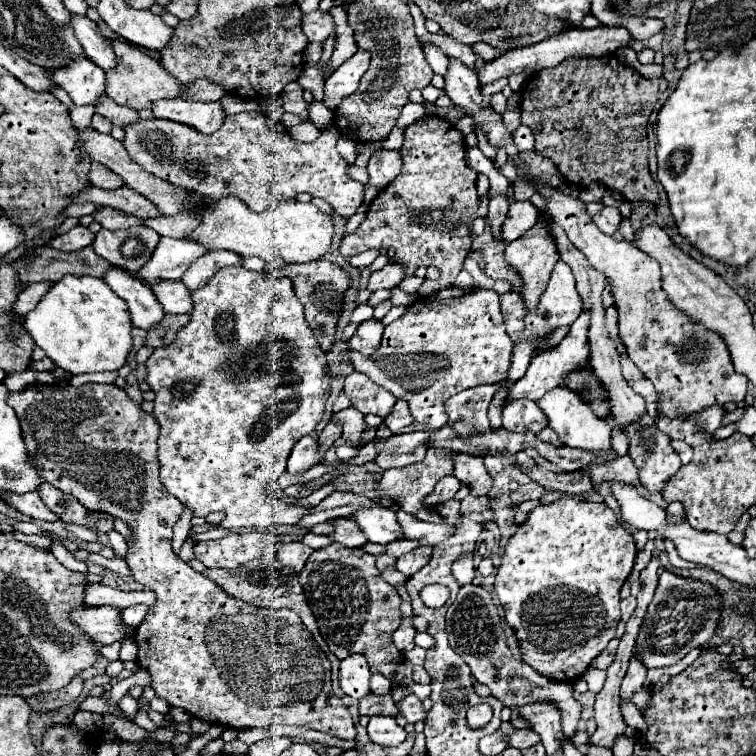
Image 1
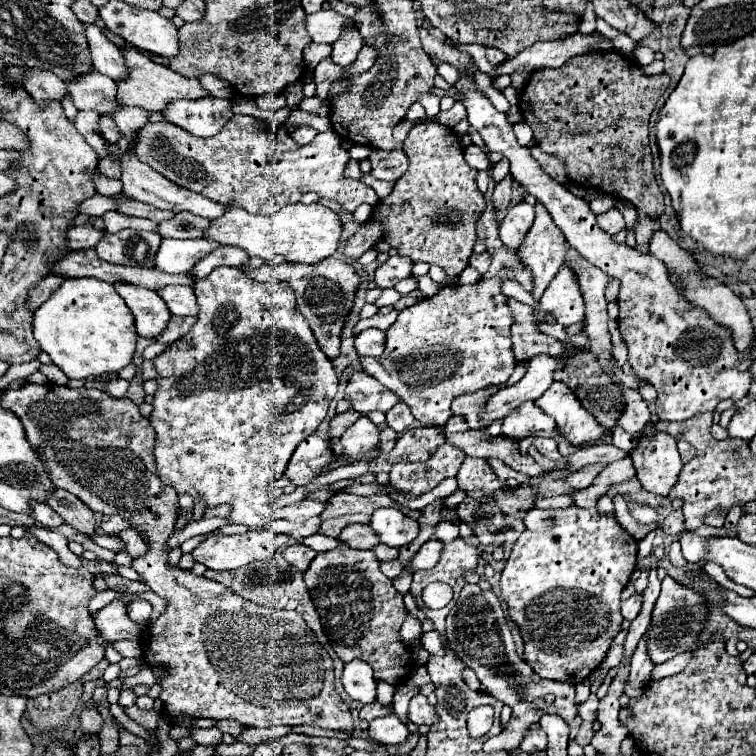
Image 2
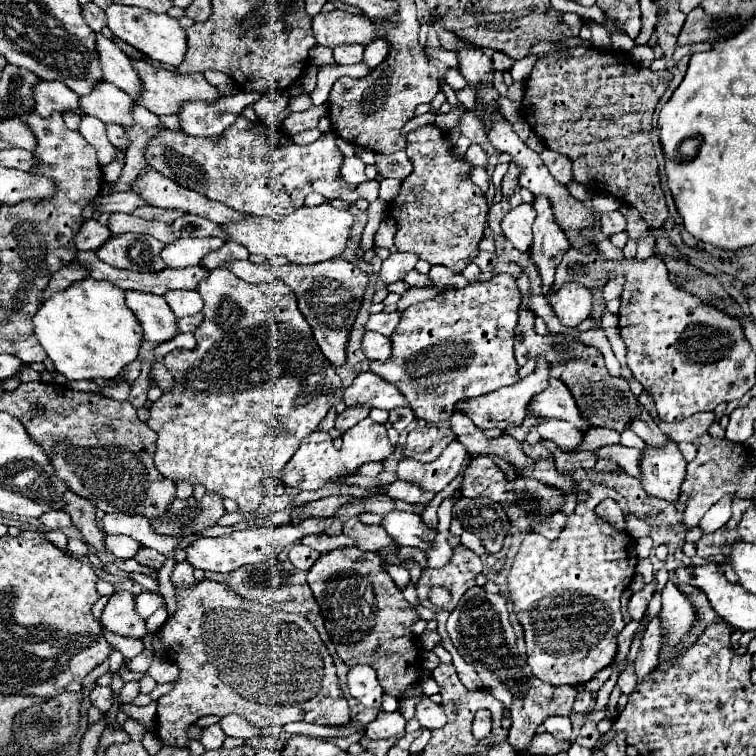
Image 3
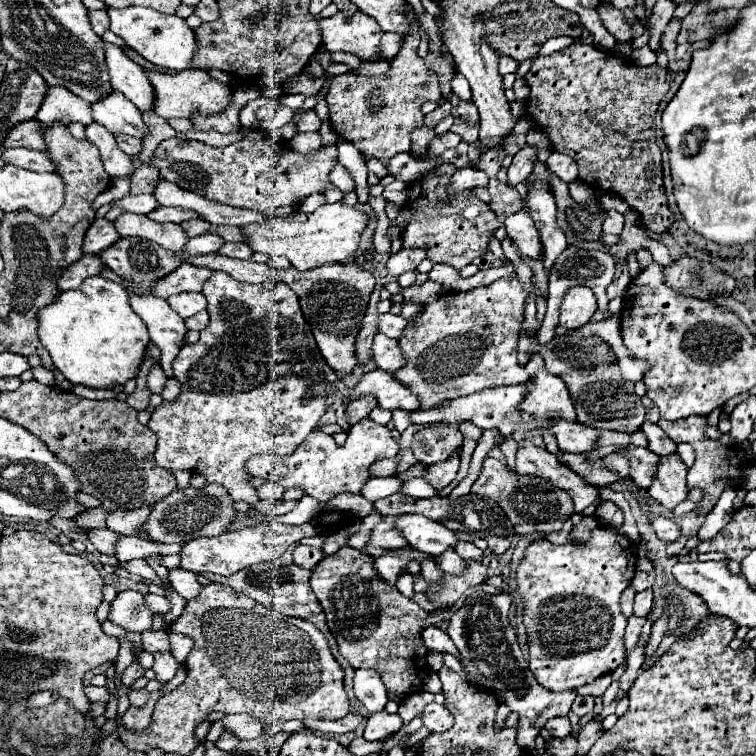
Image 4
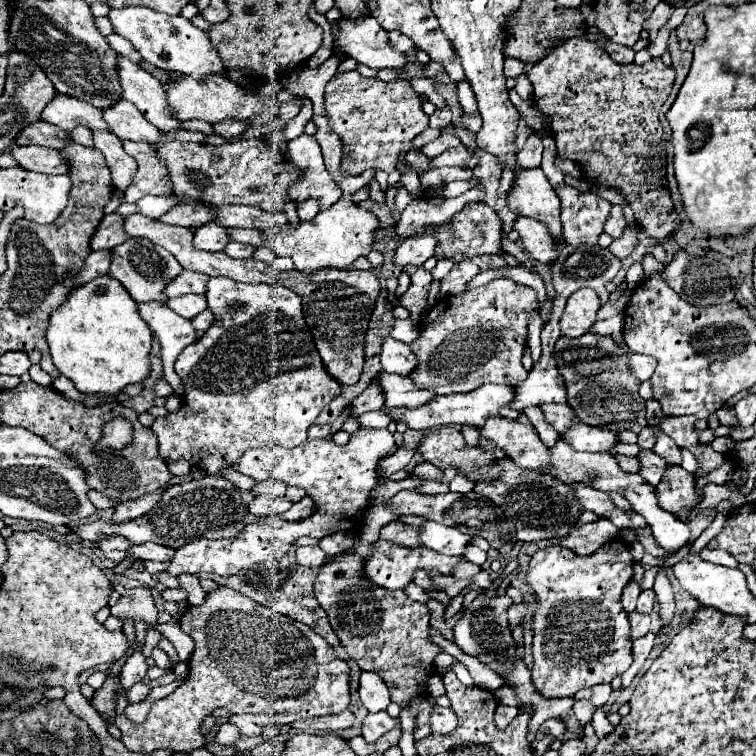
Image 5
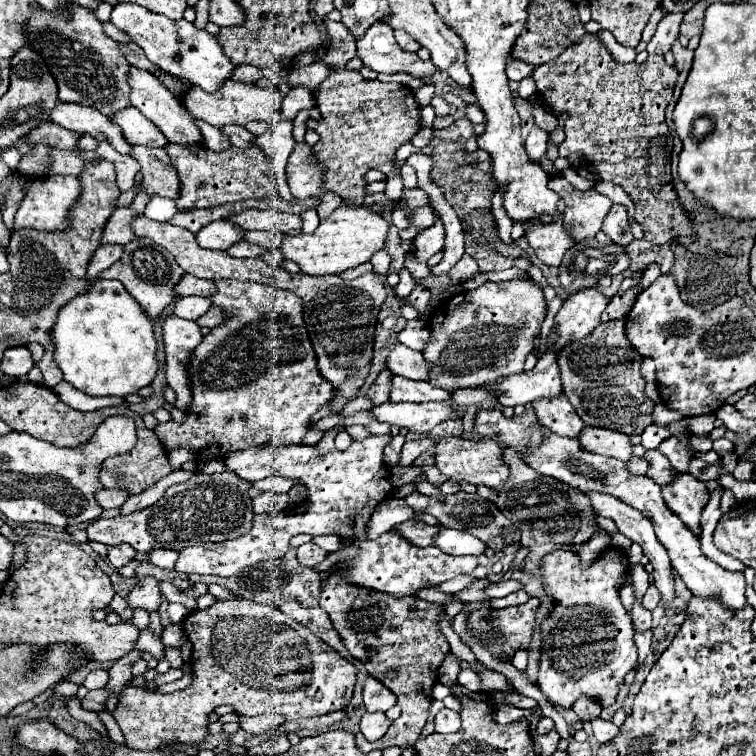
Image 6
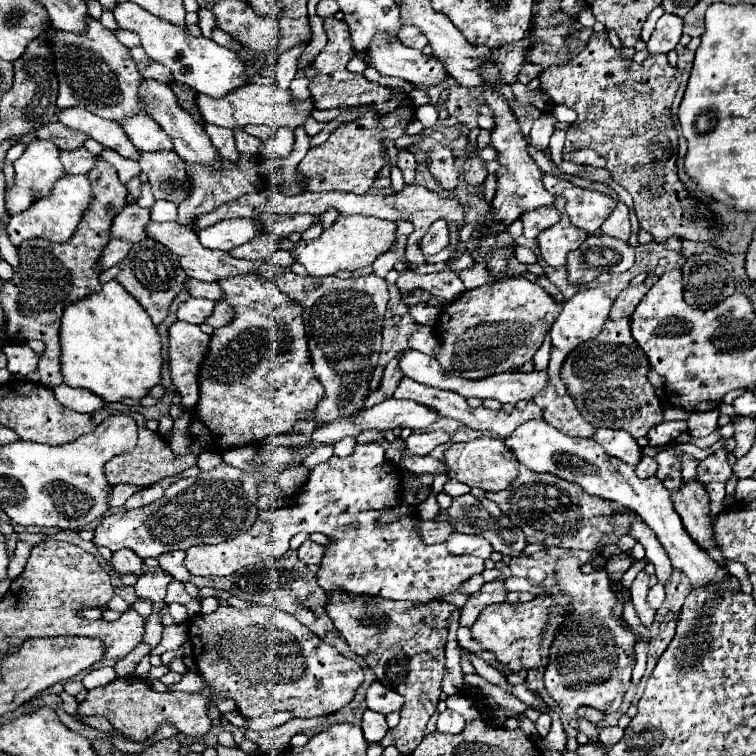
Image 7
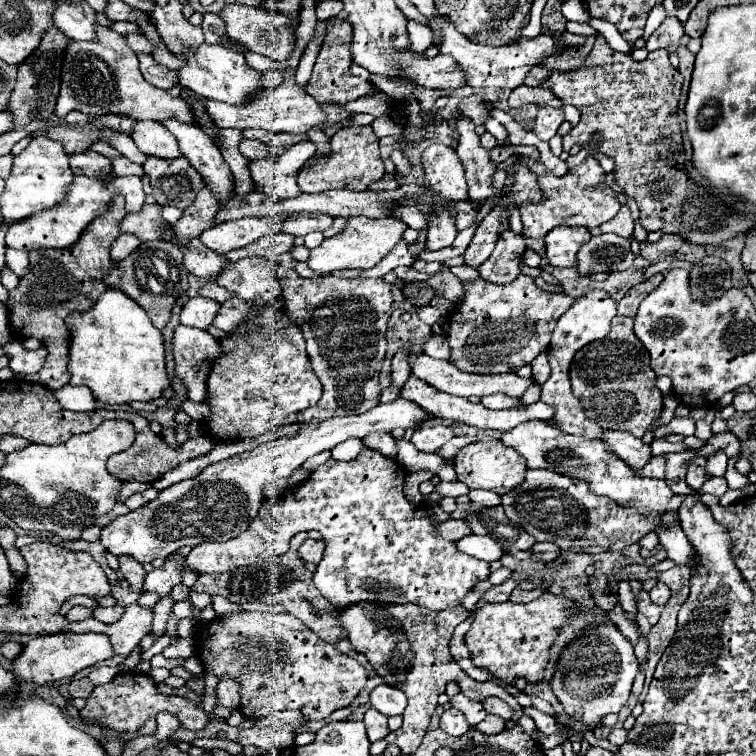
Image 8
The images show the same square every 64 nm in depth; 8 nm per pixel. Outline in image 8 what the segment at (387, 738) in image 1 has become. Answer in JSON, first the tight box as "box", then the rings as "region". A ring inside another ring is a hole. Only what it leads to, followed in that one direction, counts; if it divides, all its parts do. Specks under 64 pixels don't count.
{"box":[364,708,388,742],"region":[[[370,708],[364,716],[364,724],[366,724],[366,730],[368,730],[368,738],[370,742],[376,742],[380,738],[386,738],[388,736],[388,718],[384,714],[380,714],[378,710]]]}

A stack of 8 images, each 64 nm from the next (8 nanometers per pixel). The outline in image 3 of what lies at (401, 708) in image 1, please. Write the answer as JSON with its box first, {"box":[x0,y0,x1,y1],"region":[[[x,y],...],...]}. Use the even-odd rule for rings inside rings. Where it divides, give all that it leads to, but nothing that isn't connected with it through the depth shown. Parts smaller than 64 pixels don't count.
{"box":[416,698,448,730],"region":[[[424,698],[418,706],[416,706],[416,718],[422,724],[422,728],[428,730],[438,730],[444,728],[444,724],[448,722],[442,706],[434,704],[430,698]]]}

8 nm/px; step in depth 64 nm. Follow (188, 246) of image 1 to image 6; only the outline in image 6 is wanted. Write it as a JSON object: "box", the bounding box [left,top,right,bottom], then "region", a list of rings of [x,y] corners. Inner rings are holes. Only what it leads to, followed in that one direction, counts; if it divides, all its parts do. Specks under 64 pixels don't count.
{"box":[196,220,244,250],"region":[[[216,220],[204,226],[196,236],[198,244],[208,250],[228,250],[232,244],[238,244],[244,238],[244,228],[232,220]]]}

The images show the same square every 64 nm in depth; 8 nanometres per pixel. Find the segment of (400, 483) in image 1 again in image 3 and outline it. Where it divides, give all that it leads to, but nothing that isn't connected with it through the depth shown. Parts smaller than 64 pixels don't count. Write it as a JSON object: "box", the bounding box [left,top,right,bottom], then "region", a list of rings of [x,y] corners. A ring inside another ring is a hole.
{"box":[398,442,466,492],"region":[[[460,442],[448,444],[440,460],[434,460],[430,464],[420,464],[410,458],[402,460],[398,464],[398,474],[400,474],[400,480],[410,480],[420,484],[420,488],[424,490],[440,492],[452,480],[452,476],[460,472],[464,456],[466,456],[466,448]]]}

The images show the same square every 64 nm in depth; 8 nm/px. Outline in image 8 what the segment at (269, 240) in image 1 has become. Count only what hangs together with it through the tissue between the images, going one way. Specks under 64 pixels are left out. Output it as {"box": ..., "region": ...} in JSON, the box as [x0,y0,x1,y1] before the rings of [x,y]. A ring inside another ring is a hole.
{"box":[308,216,408,272],"region":[[[382,216],[382,218],[348,218],[348,226],[342,234],[326,238],[322,246],[310,250],[310,260],[308,266],[318,272],[334,272],[342,268],[374,268],[400,240],[402,234],[408,230],[408,226],[402,220],[396,220],[392,216]]]}

